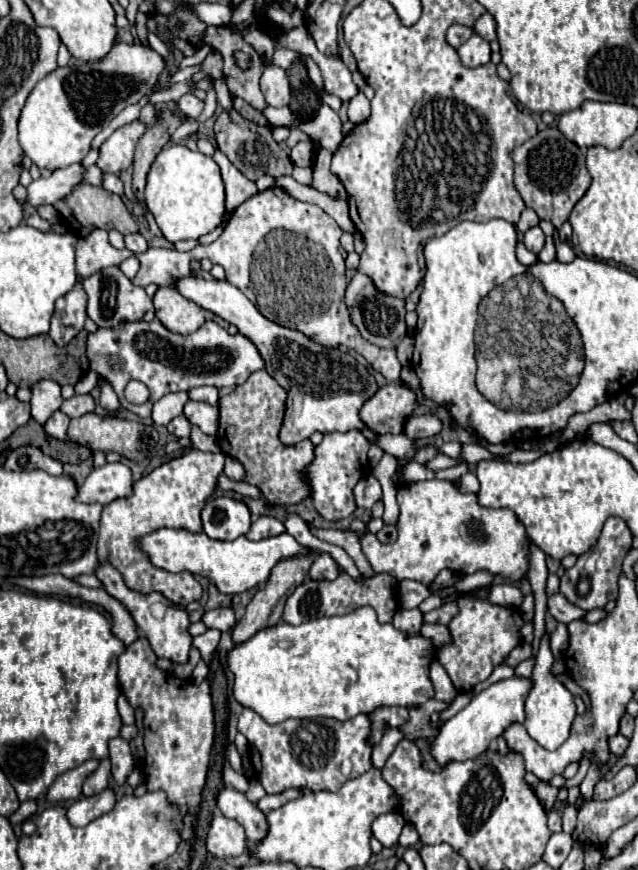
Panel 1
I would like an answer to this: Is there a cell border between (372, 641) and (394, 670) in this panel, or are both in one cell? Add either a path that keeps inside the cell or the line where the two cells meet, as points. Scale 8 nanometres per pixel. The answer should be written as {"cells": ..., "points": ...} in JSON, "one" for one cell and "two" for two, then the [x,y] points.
{"cells":"one","points":[[380,660]]}

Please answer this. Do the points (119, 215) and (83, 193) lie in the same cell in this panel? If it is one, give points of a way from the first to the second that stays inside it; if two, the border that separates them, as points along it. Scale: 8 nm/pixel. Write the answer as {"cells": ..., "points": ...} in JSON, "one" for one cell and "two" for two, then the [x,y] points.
{"cells":"one","points":[[101,207]]}

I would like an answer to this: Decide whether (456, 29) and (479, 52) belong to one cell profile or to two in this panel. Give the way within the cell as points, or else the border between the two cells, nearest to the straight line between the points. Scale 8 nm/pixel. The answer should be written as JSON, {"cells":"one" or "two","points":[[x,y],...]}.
{"cells":"two","points":[[456,49],[459,49],[467,40],[469,40],[469,38],[474,33]]}

